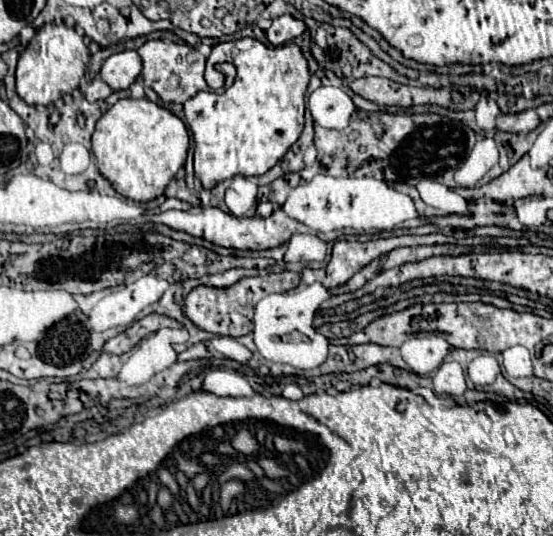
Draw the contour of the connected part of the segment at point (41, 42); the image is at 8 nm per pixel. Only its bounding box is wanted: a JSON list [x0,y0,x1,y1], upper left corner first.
[16,23,90,105]

